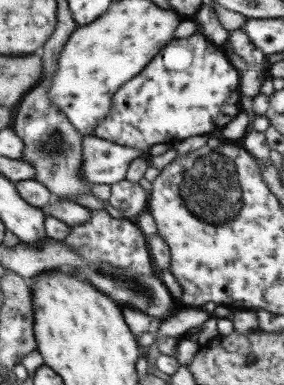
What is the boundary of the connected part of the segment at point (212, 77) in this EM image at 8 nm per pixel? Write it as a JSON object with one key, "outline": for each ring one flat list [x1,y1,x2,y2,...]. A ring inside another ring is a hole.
{"outline":[[195,33,190,38,170,40,151,60,151,63,147,64,146,68,143,68,143,71,141,71,137,76,134,76,131,80,128,80,121,88,119,88,119,90,117,90,117,92,115,92,112,96,112,103,107,116,105,116,105,118,99,122,99,126,93,130,93,135,121,146,138,148,141,152,145,152,145,156,149,156,150,148,155,144,171,144,192,136,207,136,212,134,214,131,225,129,227,124,231,123,231,120,241,112,240,100,242,98,242,94,240,93,239,85,240,72,232,66,230,60,223,51,219,50,210,40,207,40,203,34]]}

